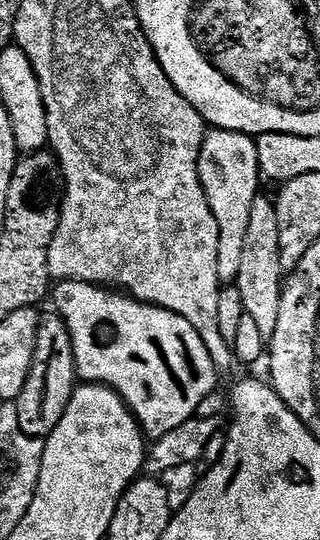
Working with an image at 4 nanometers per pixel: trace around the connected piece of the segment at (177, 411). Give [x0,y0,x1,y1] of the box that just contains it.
[50,280,218,441]

